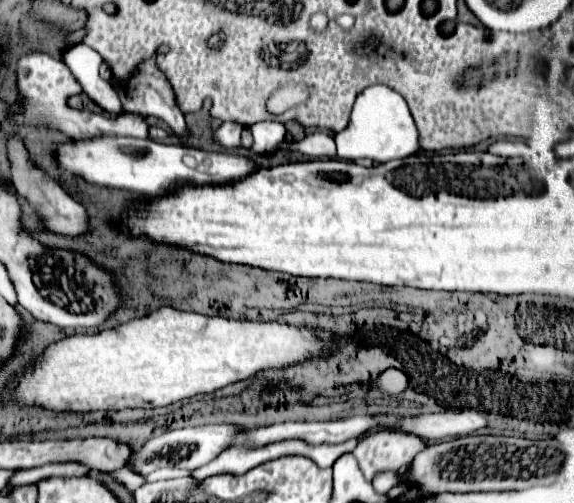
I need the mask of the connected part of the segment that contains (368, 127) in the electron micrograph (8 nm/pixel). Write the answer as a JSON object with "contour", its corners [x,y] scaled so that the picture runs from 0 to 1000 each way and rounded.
{"contour":[[[667,169],[639,173],[618,201],[611,241],[605,256],[584,268],[587,284],[587,312],[618,320],[618,316],[650,316],[657,324],[674,324],[685,316],[706,316],[726,308],[733,300],[730,288],[730,260],[713,225],[709,201]]]}

